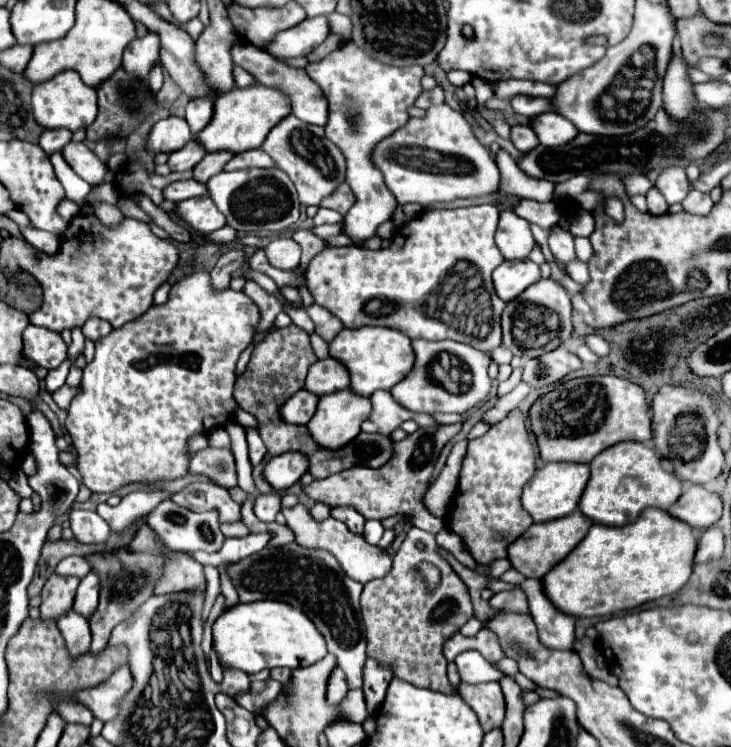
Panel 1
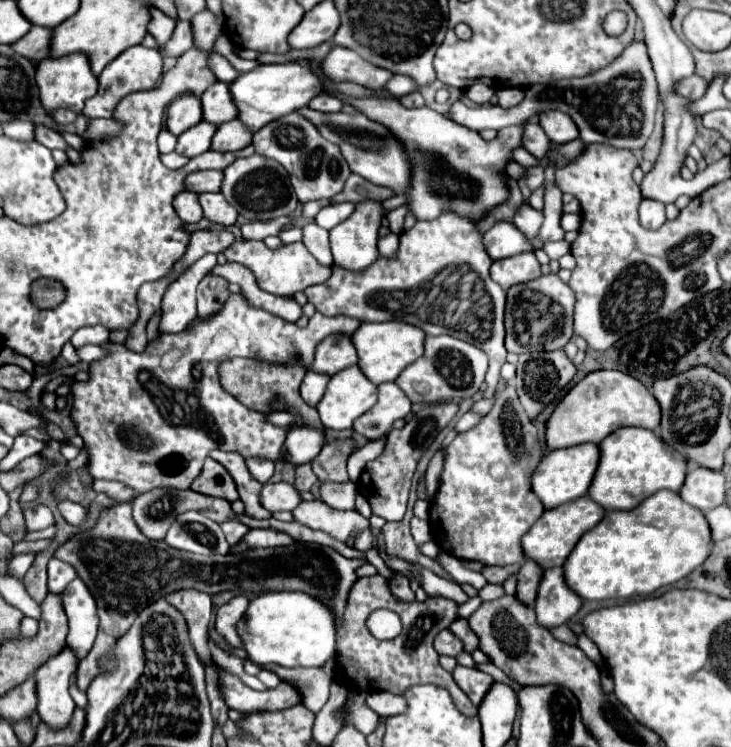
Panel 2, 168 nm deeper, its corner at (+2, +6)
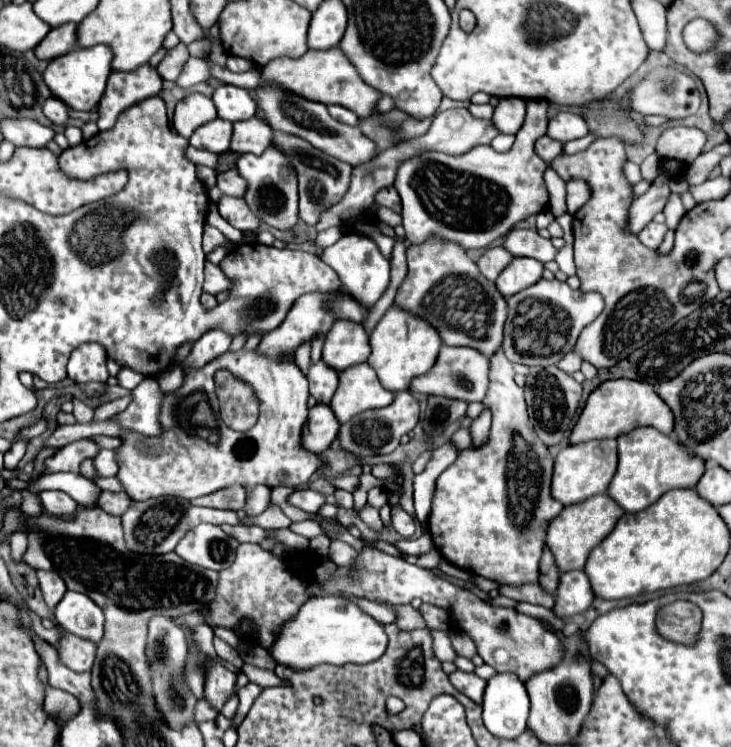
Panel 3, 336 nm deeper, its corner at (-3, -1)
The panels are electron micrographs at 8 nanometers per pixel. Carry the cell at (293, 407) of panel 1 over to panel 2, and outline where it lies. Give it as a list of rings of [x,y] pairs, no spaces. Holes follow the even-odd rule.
[[[307,371],[305,379],[303,379],[303,383],[301,383],[301,397],[303,397],[303,401],[305,401],[307,405],[315,407],[315,405],[321,401],[323,393],[325,393],[327,381],[329,381],[327,375],[317,375],[317,373],[313,373],[313,371]]]

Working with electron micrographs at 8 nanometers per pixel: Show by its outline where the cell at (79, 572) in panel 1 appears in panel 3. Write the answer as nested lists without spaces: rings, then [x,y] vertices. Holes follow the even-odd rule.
[[[38,570],[36,578],[38,578],[38,586],[44,594],[44,600],[46,600],[48,608],[54,608],[66,592],[66,586],[62,584],[62,578],[58,578],[58,574],[46,572],[46,570]]]

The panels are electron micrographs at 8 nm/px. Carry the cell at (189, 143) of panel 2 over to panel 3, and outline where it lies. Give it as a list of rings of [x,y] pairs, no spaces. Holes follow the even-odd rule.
[[[214,118],[214,122],[206,122],[206,126],[194,130],[190,144],[198,150],[224,154],[230,150],[230,138],[232,138],[232,122]]]

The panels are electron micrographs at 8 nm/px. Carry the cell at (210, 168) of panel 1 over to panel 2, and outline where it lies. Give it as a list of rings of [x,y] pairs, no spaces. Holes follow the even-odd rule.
[[[233,119],[233,121],[217,127],[217,133],[211,141],[211,149],[219,151],[219,153],[239,151],[251,143],[251,137],[253,135],[249,135],[249,131],[245,131],[245,127],[241,127],[241,123],[237,123],[237,119]]]

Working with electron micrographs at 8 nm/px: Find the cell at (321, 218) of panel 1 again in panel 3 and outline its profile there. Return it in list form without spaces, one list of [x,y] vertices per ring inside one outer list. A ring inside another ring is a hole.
[[[328,228],[328,230],[324,230],[324,232],[320,232],[320,234],[316,236],[314,244],[320,246],[320,248],[328,248],[328,246],[332,246],[342,234],[344,234],[342,228]]]

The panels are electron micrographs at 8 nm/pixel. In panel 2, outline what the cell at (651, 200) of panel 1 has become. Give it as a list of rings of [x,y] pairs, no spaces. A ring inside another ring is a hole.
[[[643,199],[641,207],[639,207],[639,219],[641,219],[643,227],[649,227],[649,229],[661,227],[667,221],[667,217],[665,217],[665,205],[661,201]]]

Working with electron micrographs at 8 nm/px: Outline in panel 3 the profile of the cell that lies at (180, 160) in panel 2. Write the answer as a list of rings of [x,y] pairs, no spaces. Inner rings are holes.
[[[196,165],[196,175],[208,189],[216,184],[216,171],[202,165]]]

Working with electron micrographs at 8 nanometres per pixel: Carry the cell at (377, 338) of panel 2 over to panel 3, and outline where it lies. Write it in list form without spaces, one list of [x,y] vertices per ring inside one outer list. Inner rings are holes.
[[[390,306],[382,316],[382,320],[372,330],[370,346],[372,346],[372,354],[368,358],[368,364],[376,370],[378,380],[386,390],[400,392],[400,390],[408,390],[410,382],[416,376],[426,374],[434,366],[442,340],[436,328],[430,326],[426,320],[398,306]]]

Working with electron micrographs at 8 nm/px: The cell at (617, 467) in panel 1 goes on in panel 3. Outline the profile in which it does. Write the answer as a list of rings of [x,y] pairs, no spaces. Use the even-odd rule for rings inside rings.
[[[634,428],[630,434],[624,434],[618,438],[618,470],[610,482],[608,494],[626,510],[626,512],[640,512],[654,504],[664,492],[674,488],[694,488],[700,476],[704,474],[704,460],[698,456],[690,456],[688,450],[674,438],[662,434],[656,428]]]

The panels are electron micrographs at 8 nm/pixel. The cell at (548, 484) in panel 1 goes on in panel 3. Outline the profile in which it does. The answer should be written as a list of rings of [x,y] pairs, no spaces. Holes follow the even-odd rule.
[[[614,438],[590,440],[582,444],[568,444],[566,448],[558,452],[556,462],[554,462],[554,476],[552,476],[554,498],[560,500],[564,506],[570,506],[590,496],[604,494],[616,472],[616,462],[618,462],[618,448],[616,448]]]

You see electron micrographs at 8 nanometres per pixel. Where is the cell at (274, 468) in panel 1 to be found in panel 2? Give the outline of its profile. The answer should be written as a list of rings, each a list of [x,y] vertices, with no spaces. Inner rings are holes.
[[[309,427],[291,429],[287,433],[285,445],[283,445],[285,461],[289,461],[295,467],[311,463],[319,455],[323,441],[325,441],[325,437],[321,435],[321,431],[313,431]]]

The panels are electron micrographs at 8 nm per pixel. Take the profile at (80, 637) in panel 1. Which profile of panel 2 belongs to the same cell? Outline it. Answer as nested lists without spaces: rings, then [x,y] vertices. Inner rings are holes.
[[[69,645],[39,667],[37,713],[51,731],[65,729],[73,717],[75,701],[69,695],[69,679],[75,673],[75,669],[77,655],[69,649]]]

